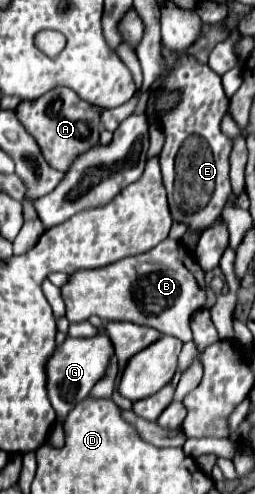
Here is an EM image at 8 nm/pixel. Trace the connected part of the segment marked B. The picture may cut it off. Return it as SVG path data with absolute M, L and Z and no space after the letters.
M166 239L148 253L126 257L102 269L74 273L62 287L62 297L66 303L66 319L70 323L98 315L102 321L132 321L148 325L186 343L192 341L190 317L206 303L206 283L204 271L182 241Z

